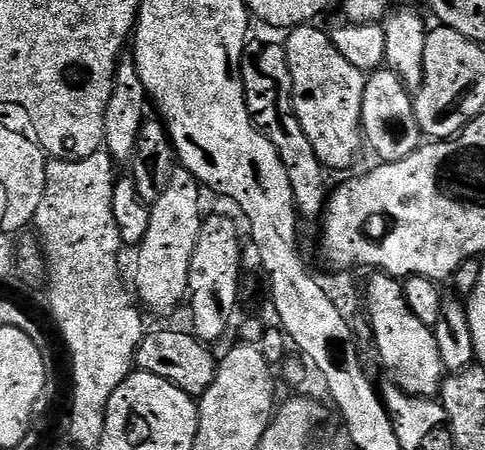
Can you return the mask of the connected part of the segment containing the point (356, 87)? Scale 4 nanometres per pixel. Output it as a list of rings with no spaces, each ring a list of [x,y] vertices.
[[[303,24],[300,28],[292,28],[286,33],[287,40],[285,40],[285,47],[287,52],[289,72],[292,75],[292,110],[300,123],[301,130],[305,132],[309,143],[313,146],[313,151],[317,158],[320,160],[324,169],[331,170],[331,168],[347,168],[359,156],[359,151],[364,151],[365,145],[363,142],[363,127],[360,126],[361,122],[361,98],[365,98],[365,82],[367,76],[361,70],[357,70],[357,66],[353,66],[353,62],[348,62],[341,50],[337,50],[337,46],[333,46],[330,35],[326,31],[322,32],[321,29],[315,28],[319,26],[312,26],[311,24]]]

